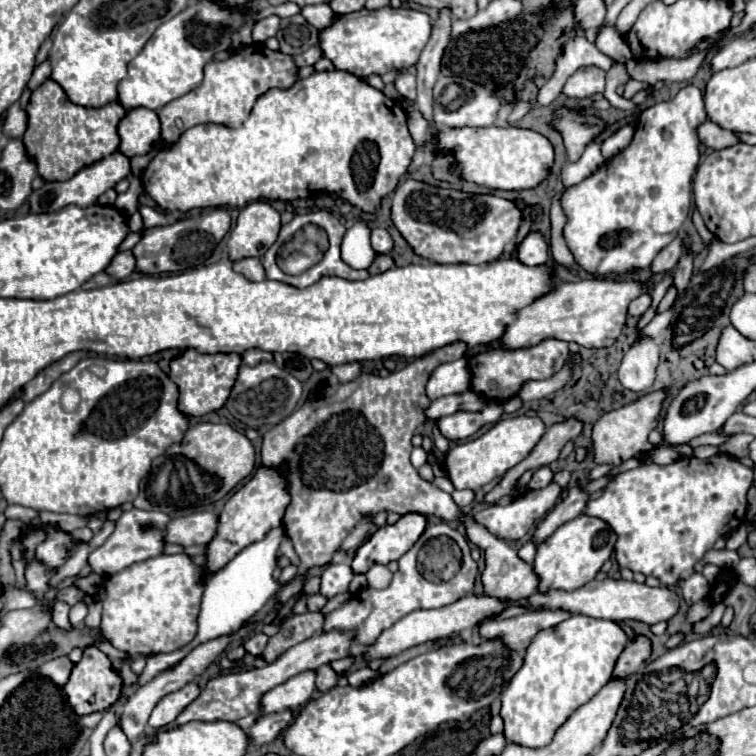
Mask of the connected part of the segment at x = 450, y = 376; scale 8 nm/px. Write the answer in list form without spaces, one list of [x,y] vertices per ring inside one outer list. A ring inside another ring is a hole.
[[[459,358],[447,364],[441,364],[433,370],[427,382],[429,400],[437,400],[447,394],[465,392],[471,388],[471,374],[467,374],[467,358]]]

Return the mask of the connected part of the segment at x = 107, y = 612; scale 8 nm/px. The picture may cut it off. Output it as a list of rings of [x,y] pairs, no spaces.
[[[161,554],[157,558],[137,562],[135,566],[129,566],[113,576],[103,578],[99,592],[95,594],[95,600],[103,604],[103,618],[101,618],[103,636],[117,650],[131,656],[135,654],[153,656],[159,652],[173,652],[189,644],[197,632],[197,614],[199,614],[199,602],[203,594],[201,576],[203,576],[203,568],[201,566],[197,568],[187,554],[175,554],[175,556]]]

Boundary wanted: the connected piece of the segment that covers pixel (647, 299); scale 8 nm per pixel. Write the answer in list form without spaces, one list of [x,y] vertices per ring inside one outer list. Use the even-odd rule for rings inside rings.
[[[641,294],[639,298],[635,298],[635,300],[629,302],[629,308],[627,308],[627,310],[629,310],[631,316],[641,318],[643,312],[645,312],[649,306],[651,306],[651,296],[649,296],[649,294]]]

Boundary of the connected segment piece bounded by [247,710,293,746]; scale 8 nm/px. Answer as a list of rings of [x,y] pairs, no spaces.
[[[283,710],[283,712],[275,712],[275,714],[267,714],[261,716],[249,730],[247,736],[251,738],[251,744],[261,746],[267,744],[271,740],[275,740],[293,720],[293,712],[291,710]]]

